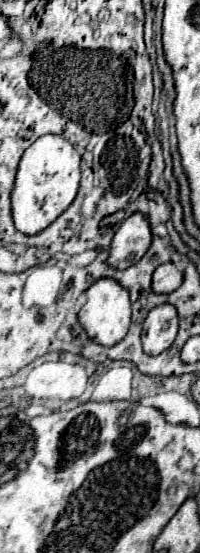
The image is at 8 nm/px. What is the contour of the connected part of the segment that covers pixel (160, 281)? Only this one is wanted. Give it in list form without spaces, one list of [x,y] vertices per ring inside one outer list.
[[[170,261],[170,263],[160,265],[160,267],[154,271],[152,289],[154,289],[156,293],[172,293],[172,291],[176,291],[176,289],[182,285],[182,279],[184,279],[184,275],[182,275],[180,269]]]

